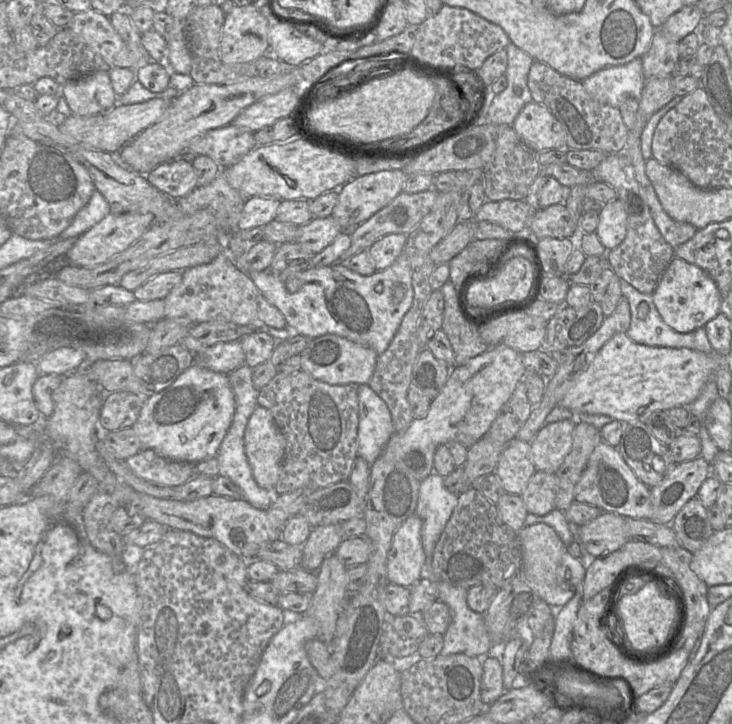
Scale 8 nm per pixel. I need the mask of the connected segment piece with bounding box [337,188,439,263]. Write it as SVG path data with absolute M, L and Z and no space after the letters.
M435 189L409 194L401 192L393 201L375 213L370 219L350 231L351 245L337 263L346 263L354 255L368 250L377 240L389 234L408 234L430 212L439 195Z

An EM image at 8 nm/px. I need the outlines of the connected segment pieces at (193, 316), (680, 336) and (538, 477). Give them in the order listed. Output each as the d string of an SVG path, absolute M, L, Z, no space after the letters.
M227 251L220 253L208 264L183 270L181 282L164 298L164 303L164 318L187 317L194 325L224 320L255 329L287 327L282 313L265 299L248 274L235 266L234 259Z
M620 278L619 280L621 293L628 300L630 306L631 322L626 333L632 341L648 346L690 348L707 354L714 353L707 337L705 327L700 327L688 333L679 333L673 330L663 321L653 302L652 294L641 293L624 279Z
M536 471L521 497L528 513L543 516L555 508L556 475Z

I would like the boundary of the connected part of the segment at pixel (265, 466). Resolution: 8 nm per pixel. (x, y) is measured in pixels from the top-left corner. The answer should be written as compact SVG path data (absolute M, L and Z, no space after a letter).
M257 405L244 433L245 453L253 477L261 488L275 490L281 475L286 440L272 413Z

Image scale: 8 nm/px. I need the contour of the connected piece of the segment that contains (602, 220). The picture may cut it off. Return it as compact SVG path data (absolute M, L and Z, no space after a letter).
M615 198L604 204L599 212L595 233L607 251L616 248L626 237L627 214L623 203Z

